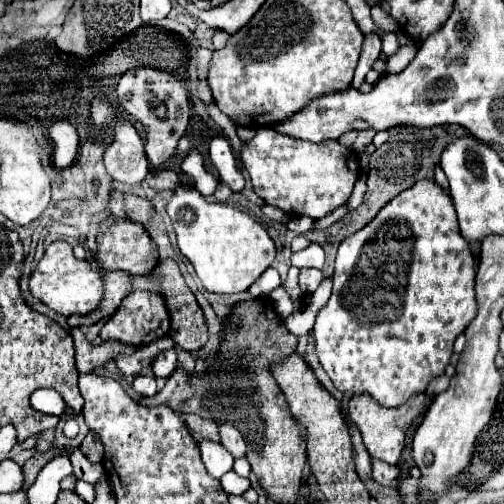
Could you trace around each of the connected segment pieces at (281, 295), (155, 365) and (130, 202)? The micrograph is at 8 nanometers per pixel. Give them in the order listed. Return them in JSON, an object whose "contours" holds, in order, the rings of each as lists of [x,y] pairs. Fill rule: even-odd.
{"contours":[[[[278,287],[278,291],[272,291],[272,297],[270,299],[274,301],[274,309],[276,309],[276,313],[282,319],[286,319],[288,315],[292,315],[294,311],[300,311],[300,303],[294,301],[284,287]]],[[[176,349],[162,351],[152,361],[152,371],[156,377],[170,377],[174,373],[174,369],[176,369]]],[[[124,193],[124,211],[128,213],[128,219],[134,223],[146,223],[152,219],[154,207],[150,201],[136,197],[132,193]]]]}

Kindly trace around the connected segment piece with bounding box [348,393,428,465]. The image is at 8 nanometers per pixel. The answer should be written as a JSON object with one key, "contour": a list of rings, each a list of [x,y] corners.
{"contour":[[[422,393],[418,395],[418,407],[412,407],[408,403],[396,407],[396,409],[388,409],[388,407],[382,407],[378,405],[374,399],[370,397],[354,397],[350,399],[350,405],[348,405],[348,417],[356,423],[356,427],[360,429],[362,433],[362,439],[364,439],[364,445],[370,453],[370,457],[374,459],[380,459],[380,461],[386,461],[390,465],[398,465],[400,463],[400,455],[402,455],[402,447],[404,447],[404,435],[406,435],[406,429],[410,427],[412,419],[422,413],[424,409],[424,399],[428,395]]]}

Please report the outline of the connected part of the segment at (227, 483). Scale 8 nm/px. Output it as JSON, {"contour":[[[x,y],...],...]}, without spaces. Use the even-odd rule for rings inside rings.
{"contour":[[[228,471],[222,479],[220,479],[220,485],[222,485],[222,489],[226,491],[226,493],[244,493],[246,489],[248,489],[248,485],[246,485],[246,479],[244,481],[240,481],[240,479],[236,479],[238,475],[234,473],[234,471]]]}

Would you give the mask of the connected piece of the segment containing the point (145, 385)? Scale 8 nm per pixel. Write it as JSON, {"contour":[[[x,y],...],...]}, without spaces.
{"contour":[[[136,375],[136,379],[134,379],[134,391],[138,393],[138,395],[156,395],[156,379],[152,377],[152,375]]]}

